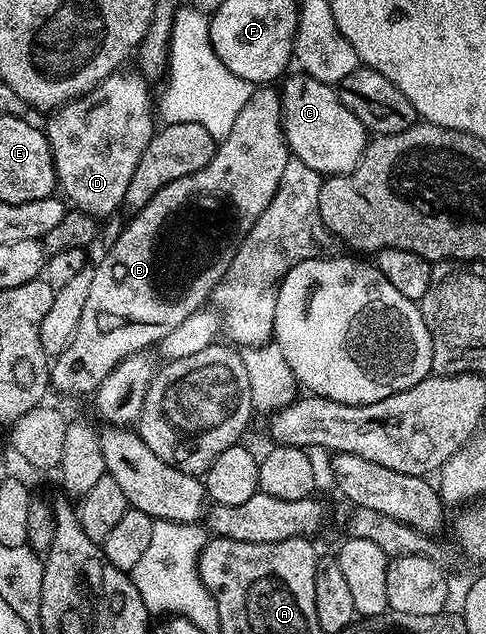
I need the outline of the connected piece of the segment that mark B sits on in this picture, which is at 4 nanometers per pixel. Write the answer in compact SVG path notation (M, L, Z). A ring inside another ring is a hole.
M258 86L254 90L253 96L247 101L247 105L243 105L239 117L235 117L235 125L231 125L231 133L227 133L227 137L218 142L215 157L211 157L208 165L187 177L179 177L179 181L171 181L171 185L159 189L159 193L155 193L155 197L151 197L151 201L147 201L145 208L128 220L129 224L122 229L121 236L113 243L113 248L98 261L97 268L92 268L91 285L87 289L87 302L83 305L83 317L79 317L79 329L75 329L75 337L71 337L67 349L63 349L63 353L59 353L52 360L49 368L49 381L52 390L62 391L65 395L92 396L96 392L97 386L107 377L107 373L111 373L111 369L121 363L121 360L126 359L128 355L144 352L149 349L145 347L151 346L152 343L153 346L160 344L161 339L167 337L167 333L171 333L171 329L175 329L175 325L183 325L183 321L187 321L187 317L191 317L191 313L202 310L210 300L217 282L227 273L227 269L237 252L237 247L244 239L245 234L255 225L255 221L259 221L259 217L263 213L263 209L267 209L271 197L275 197L275 189L279 189L279 177L283 177L283 169L287 169L289 158L291 158L291 152L285 143L285 131L281 127L280 94L272 86Z

